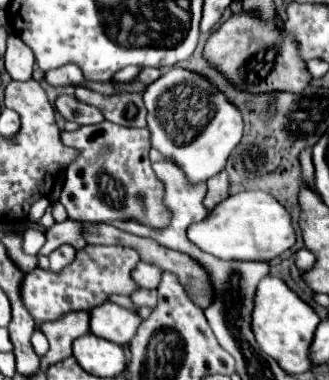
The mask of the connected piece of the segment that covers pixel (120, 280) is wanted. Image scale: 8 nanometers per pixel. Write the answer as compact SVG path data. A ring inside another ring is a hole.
M84 246L76 252L76 258L64 272L52 272L36 268L25 274L21 285L21 298L36 322L36 330L44 322L52 322L62 318L68 312L76 310L92 310L98 304L110 300L112 294L132 296L136 292L136 284L130 278L132 268L138 264L138 252L134 248L124 246Z

